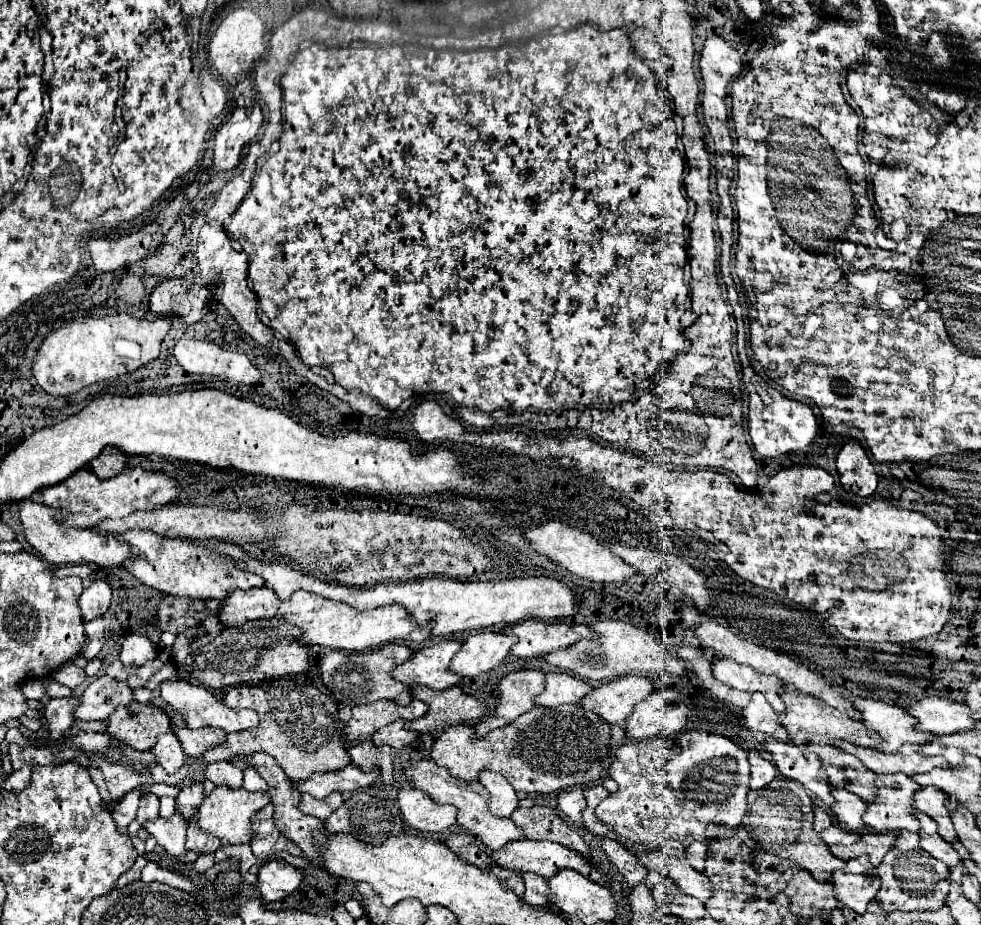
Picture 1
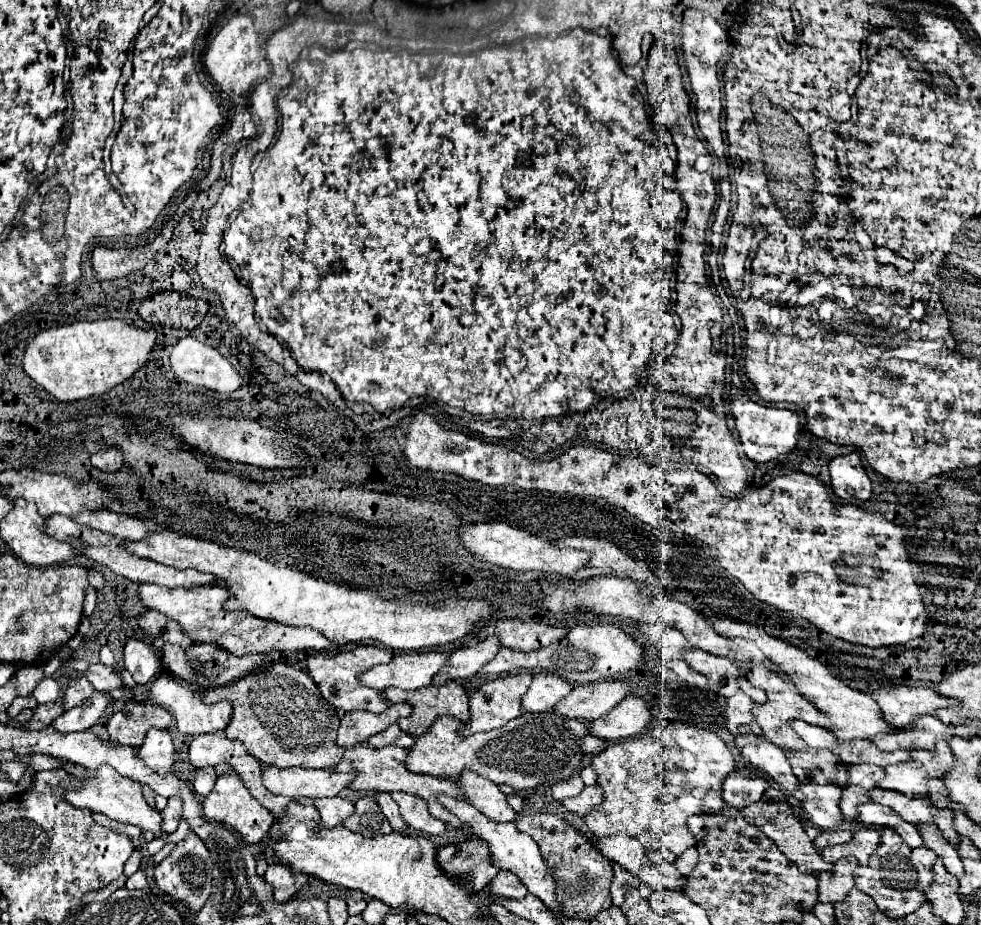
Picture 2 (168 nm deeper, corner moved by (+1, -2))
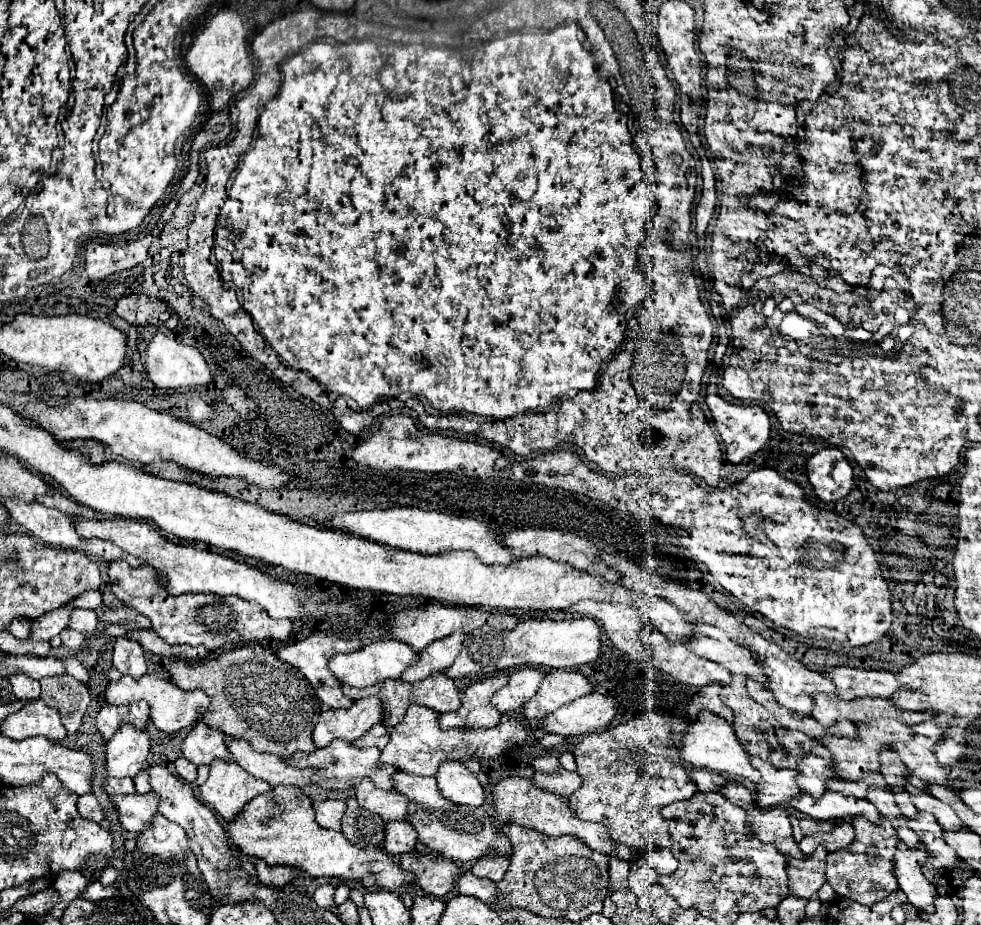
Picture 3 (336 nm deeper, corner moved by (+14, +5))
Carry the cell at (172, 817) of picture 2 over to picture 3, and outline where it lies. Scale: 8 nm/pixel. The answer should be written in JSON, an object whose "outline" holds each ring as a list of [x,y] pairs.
{"outline":[[[156,792],[128,794],[128,796],[116,794],[110,796],[110,800],[118,810],[118,820],[122,828],[130,832],[142,832],[144,828],[148,828],[152,816],[158,812],[158,802],[160,802]]]}

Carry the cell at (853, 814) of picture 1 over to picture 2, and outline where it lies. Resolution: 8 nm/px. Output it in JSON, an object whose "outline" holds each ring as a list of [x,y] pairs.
{"outline":[[[801,785],[803,791],[803,811],[805,817],[819,829],[837,829],[845,819],[839,809],[841,787],[839,785]]]}

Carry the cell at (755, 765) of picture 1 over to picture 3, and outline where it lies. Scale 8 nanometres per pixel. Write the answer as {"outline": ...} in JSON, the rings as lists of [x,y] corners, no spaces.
{"outline":[[[694,768],[694,770],[690,770],[690,778],[696,784],[696,788],[702,790],[702,792],[704,790],[720,790],[720,786],[722,786],[718,776],[714,772],[708,772],[708,770]]]}

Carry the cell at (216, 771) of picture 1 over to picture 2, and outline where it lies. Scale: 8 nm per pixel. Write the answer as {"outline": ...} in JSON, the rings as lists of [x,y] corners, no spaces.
{"outline":[[[203,767],[203,769],[199,769],[197,775],[195,775],[195,779],[193,779],[193,789],[195,789],[195,793],[201,795],[201,797],[207,797],[207,795],[211,793],[213,785],[215,785],[215,779],[217,779],[217,775],[215,775],[215,769],[213,769],[213,767]]]}

